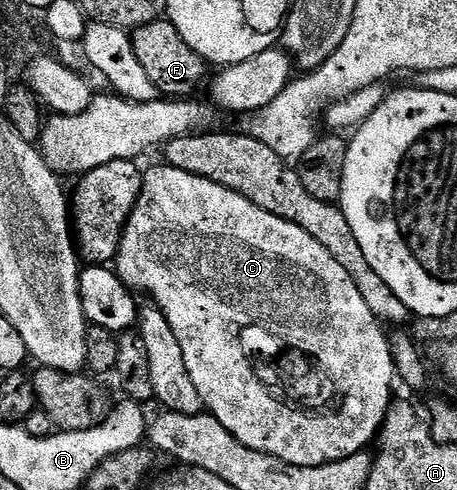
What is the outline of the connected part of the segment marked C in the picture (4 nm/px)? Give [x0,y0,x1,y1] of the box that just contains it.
[115,163,395,467]

